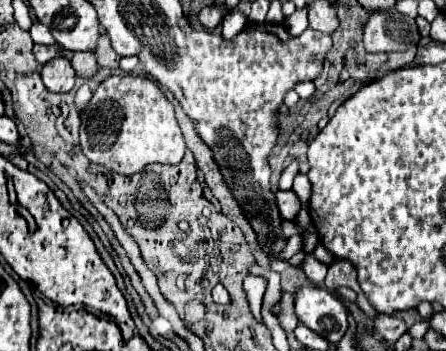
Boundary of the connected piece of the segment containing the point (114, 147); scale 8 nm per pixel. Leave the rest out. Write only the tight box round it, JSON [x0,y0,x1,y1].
[81,74,185,176]

